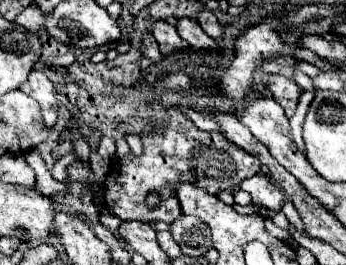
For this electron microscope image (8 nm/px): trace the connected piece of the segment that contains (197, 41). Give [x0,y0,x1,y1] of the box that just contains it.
[178,18,218,52]

